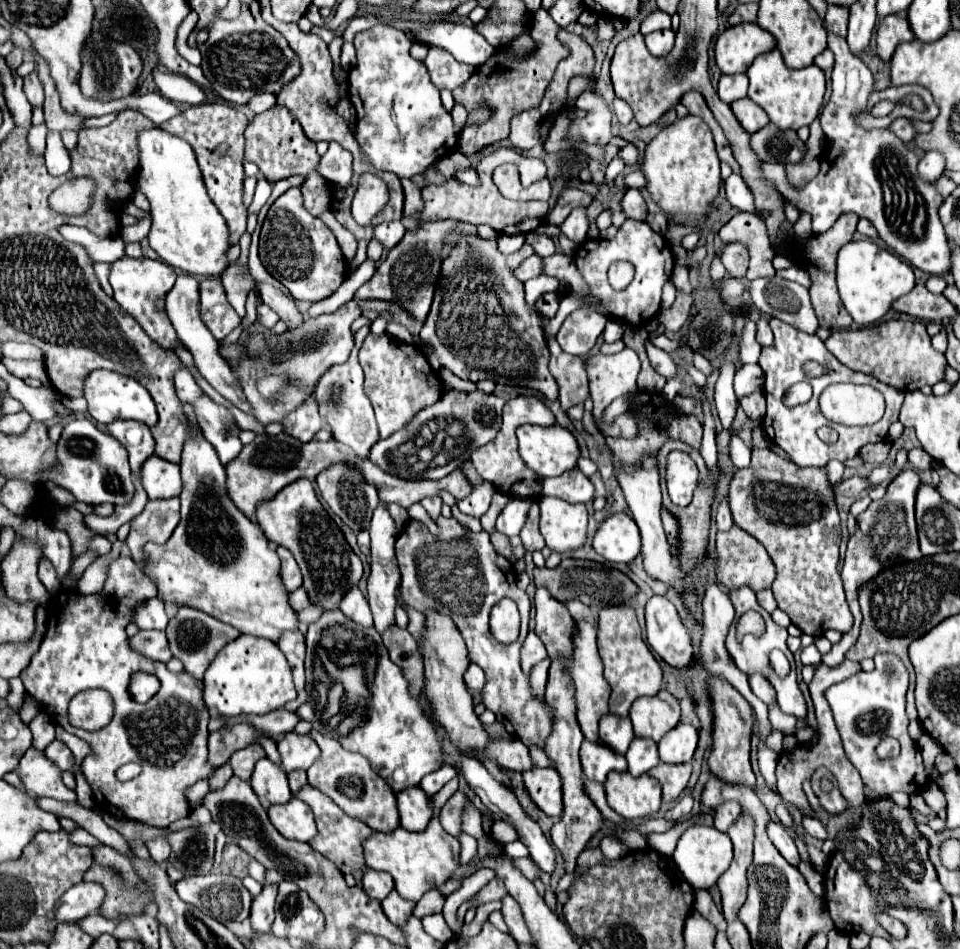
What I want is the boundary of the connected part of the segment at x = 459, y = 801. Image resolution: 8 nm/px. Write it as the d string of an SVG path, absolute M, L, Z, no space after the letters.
M460 790L444 804L444 808L442 808L442 812L440 812L440 822L442 822L442 826L452 834L452 836L460 836L460 834L464 834L464 830L462 830L462 814L464 814L464 810L466 810L466 806L468 806L470 802L468 802L468 796L466 794L462 794Z

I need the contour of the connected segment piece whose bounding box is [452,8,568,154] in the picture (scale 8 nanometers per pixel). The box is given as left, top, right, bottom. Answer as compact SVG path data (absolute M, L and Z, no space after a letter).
M540 8L534 14L531 26L531 37L536 44L534 52L520 58L512 52L512 44L508 42L508 44L496 48L496 52L488 58L488 62L484 66L480 66L470 76L468 82L464 82L462 86L456 88L456 92L452 92L454 100L460 102L468 112L472 112L480 106L488 106L492 112L492 118L488 118L486 122L472 124L462 130L462 134L458 138L458 146L460 146L462 154L476 154L484 146L508 138L510 118L514 114L520 114L520 112L540 104L540 100L546 92L546 86L550 84L550 80L554 76L558 62L568 56L568 48L564 44L560 44L560 40L556 38L558 30L560 30L560 26L554 22L548 11Z

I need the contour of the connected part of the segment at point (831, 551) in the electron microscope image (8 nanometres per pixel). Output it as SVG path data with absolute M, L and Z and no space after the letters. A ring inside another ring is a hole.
M756 448L752 450L752 466L736 470L730 482L728 500L734 522L742 530L752 534L758 542L762 542L768 550L776 566L776 580L772 584L772 592L776 596L778 608L790 616L792 624L810 636L822 636L830 628L842 634L848 632L852 628L852 614L838 572L840 516L826 468L802 468L786 458L776 456L770 448Z

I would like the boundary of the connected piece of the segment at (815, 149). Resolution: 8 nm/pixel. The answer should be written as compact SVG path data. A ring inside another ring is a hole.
M814 120L810 124L810 138L806 142L808 150L804 154L804 158L796 164L788 164L786 172L788 172L788 182L792 186L802 188L806 182L810 182L816 174L818 174L818 166L820 166L820 152L822 152L822 140L824 140L824 132L820 128L820 122Z

